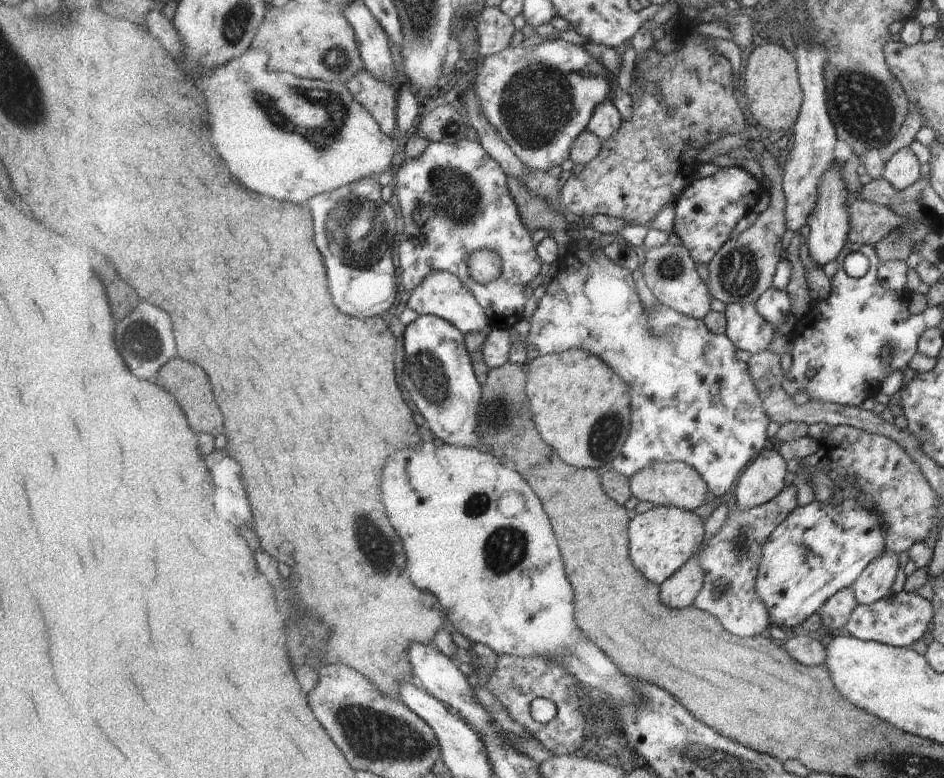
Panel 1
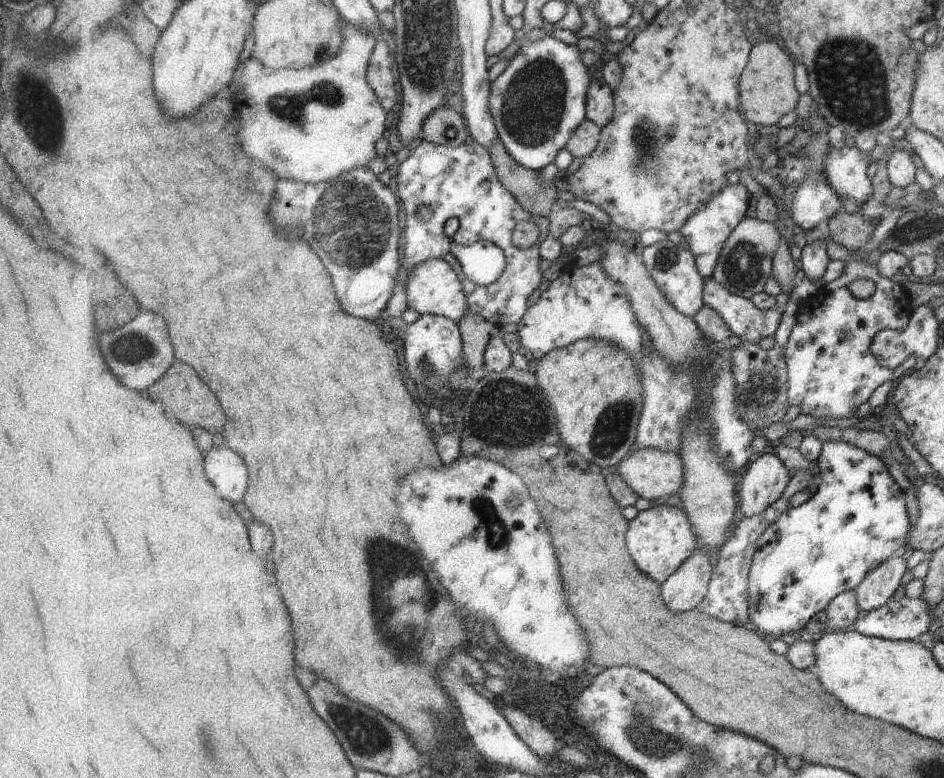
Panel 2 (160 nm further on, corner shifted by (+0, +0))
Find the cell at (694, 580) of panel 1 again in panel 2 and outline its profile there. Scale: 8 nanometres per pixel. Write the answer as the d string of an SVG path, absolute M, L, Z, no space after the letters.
M697 550L661 585L663 598L673 612L687 612L700 606L708 595L708 586L715 573L714 563L711 555Z

